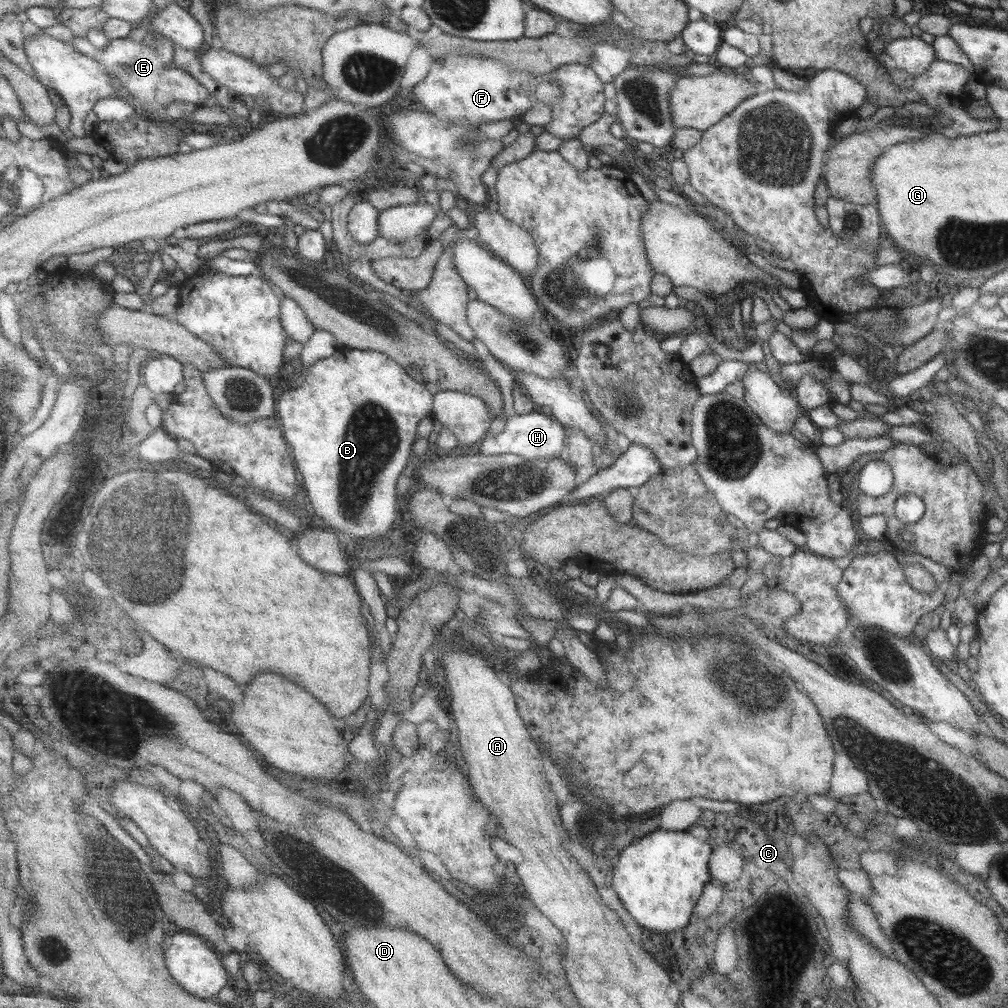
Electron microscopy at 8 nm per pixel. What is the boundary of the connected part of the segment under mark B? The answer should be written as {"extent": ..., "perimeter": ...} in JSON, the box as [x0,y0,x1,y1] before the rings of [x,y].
{"extent":[279,350,435,546],"perimeter":[[[350,350],[344,354],[338,351],[323,360],[319,360],[309,369],[305,377],[305,383],[301,387],[289,389],[283,393],[279,399],[279,417],[284,427],[284,436],[289,445],[292,446],[294,458],[296,459],[298,469],[304,479],[305,488],[312,507],[317,516],[323,519],[323,522],[329,524],[335,532],[352,544],[357,546],[375,539],[387,538],[386,535],[397,526],[400,526],[401,518],[399,514],[399,502],[397,502],[397,480],[401,478],[403,470],[409,464],[409,456],[413,450],[413,444],[419,438],[419,422],[423,418],[430,417],[434,408],[435,396],[433,392],[429,392],[427,388],[421,384],[418,376],[407,373],[405,367],[396,360],[379,351],[359,351]]]}

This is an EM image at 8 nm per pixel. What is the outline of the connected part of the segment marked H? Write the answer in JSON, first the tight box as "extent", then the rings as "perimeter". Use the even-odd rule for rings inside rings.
{"extent":[478,411,566,460],"perimeter":[[[532,411],[530,414],[517,414],[506,419],[504,431],[497,435],[488,435],[478,446],[478,452],[484,455],[518,454],[527,460],[546,460],[547,458],[566,457],[566,428],[553,416]]]}

